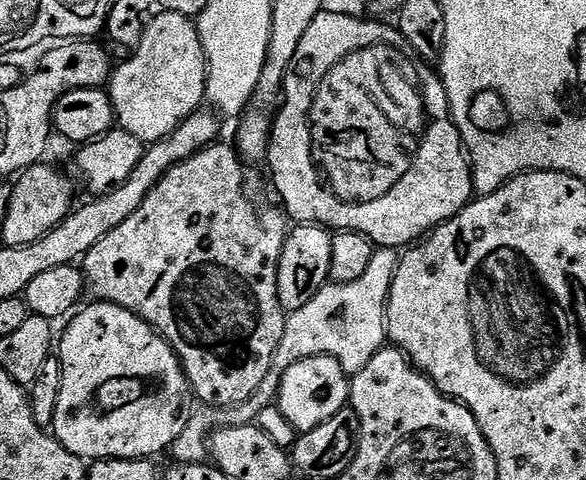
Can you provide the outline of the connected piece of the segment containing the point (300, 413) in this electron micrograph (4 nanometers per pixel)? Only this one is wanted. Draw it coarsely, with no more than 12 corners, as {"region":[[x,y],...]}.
{"region":[[308,356],[282,374],[275,406],[298,434],[350,403],[333,356]]}

